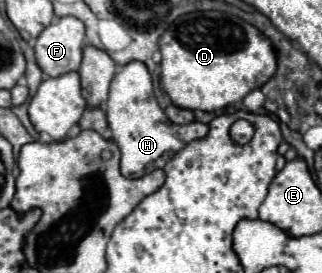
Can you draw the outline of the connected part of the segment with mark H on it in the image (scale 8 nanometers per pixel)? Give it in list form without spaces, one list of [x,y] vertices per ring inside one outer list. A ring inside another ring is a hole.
[[[130,61],[124,67],[120,67],[120,71],[114,75],[112,83],[110,83],[110,91],[108,91],[108,99],[104,103],[104,111],[108,117],[108,125],[114,133],[114,141],[118,145],[118,149],[122,149],[122,175],[124,177],[142,177],[146,173],[150,173],[150,169],[160,169],[166,165],[166,161],[178,153],[188,141],[194,139],[202,139],[208,133],[208,127],[204,123],[188,123],[188,125],[176,125],[172,123],[166,113],[160,109],[156,97],[154,97],[154,87],[152,87],[152,77],[148,73],[148,67],[142,61]]]

